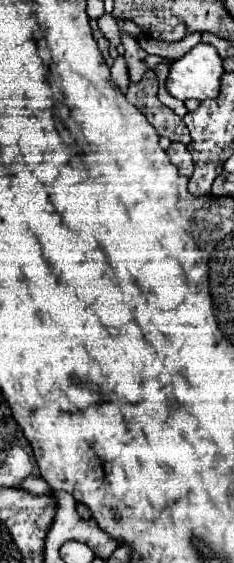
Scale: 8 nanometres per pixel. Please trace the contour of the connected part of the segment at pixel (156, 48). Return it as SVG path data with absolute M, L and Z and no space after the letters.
M188 34L186 38L178 40L178 42L162 42L162 40L154 40L150 36L140 36L138 38L140 46L148 52L148 54L156 54L156 56L164 56L170 60L178 60L182 58L190 48L194 48L200 42L200 34Z

